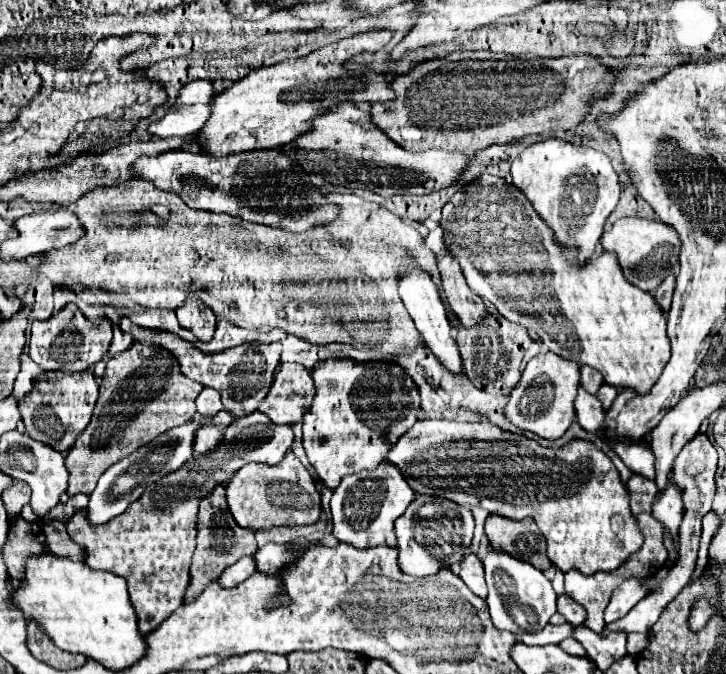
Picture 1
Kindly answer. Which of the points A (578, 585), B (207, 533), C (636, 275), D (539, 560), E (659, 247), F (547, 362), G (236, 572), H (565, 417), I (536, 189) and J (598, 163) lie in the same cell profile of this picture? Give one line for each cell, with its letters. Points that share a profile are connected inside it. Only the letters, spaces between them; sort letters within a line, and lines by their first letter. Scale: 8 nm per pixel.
A
B
C E
D
F H
G
I J

